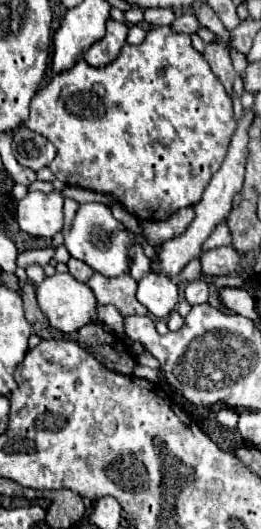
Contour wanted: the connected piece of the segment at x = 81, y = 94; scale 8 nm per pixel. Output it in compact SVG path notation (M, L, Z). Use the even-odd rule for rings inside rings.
M153 27L153 29L149 29L149 33L141 45L125 43L119 57L113 63L109 63L107 67L89 67L89 63L85 63L81 59L73 69L53 77L53 81L47 87L39 89L37 95L33 97L31 117L25 121L25 127L41 133L57 147L57 167L51 167L51 171L59 181L63 181L69 187L83 187L89 191L111 193L111 195L115 195L119 205L123 205L131 215L137 215L137 219L141 219L141 221L165 221L177 209L199 203L203 189L207 187L213 173L219 171L219 167L227 155L227 147L229 147L231 135L235 131L235 115L233 115L233 105L231 105L231 99L229 99L225 87L221 87L221 83L213 75L209 63L205 63L203 55L199 51L195 51L195 47L191 45L191 37L175 33L171 27Z

